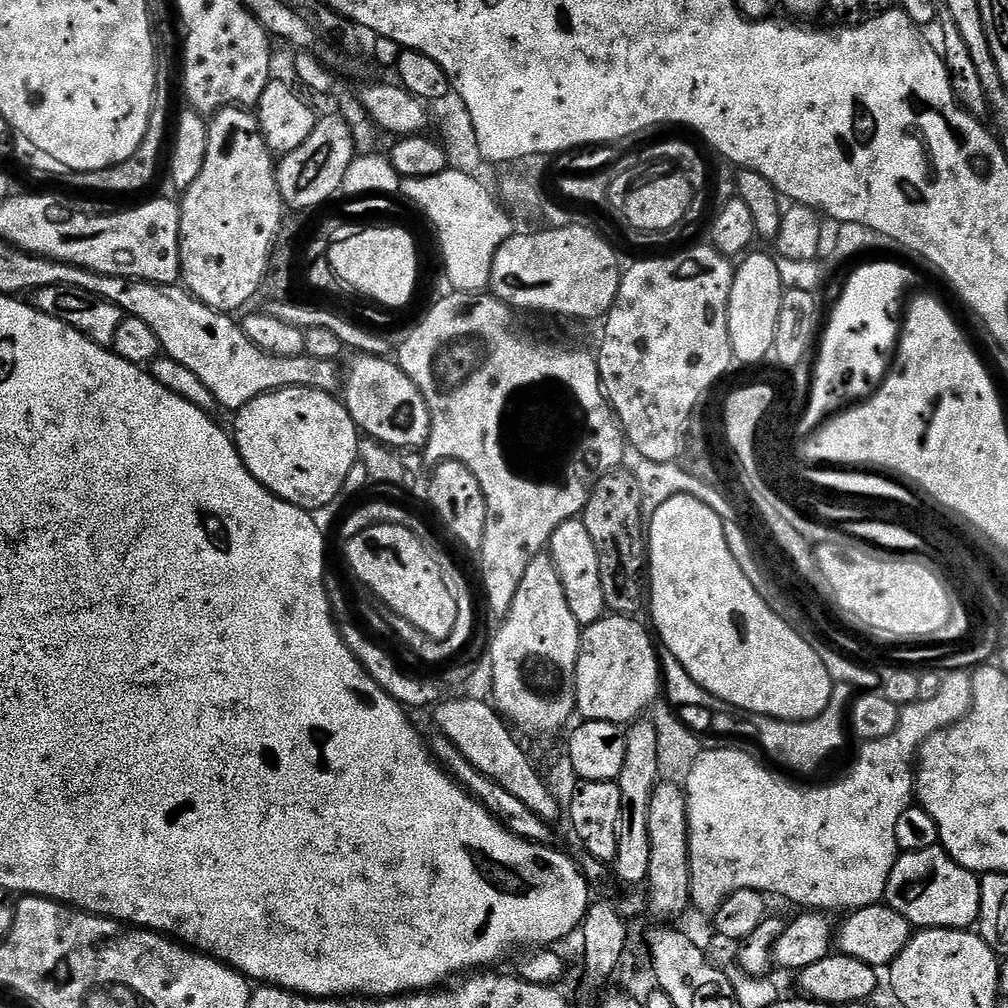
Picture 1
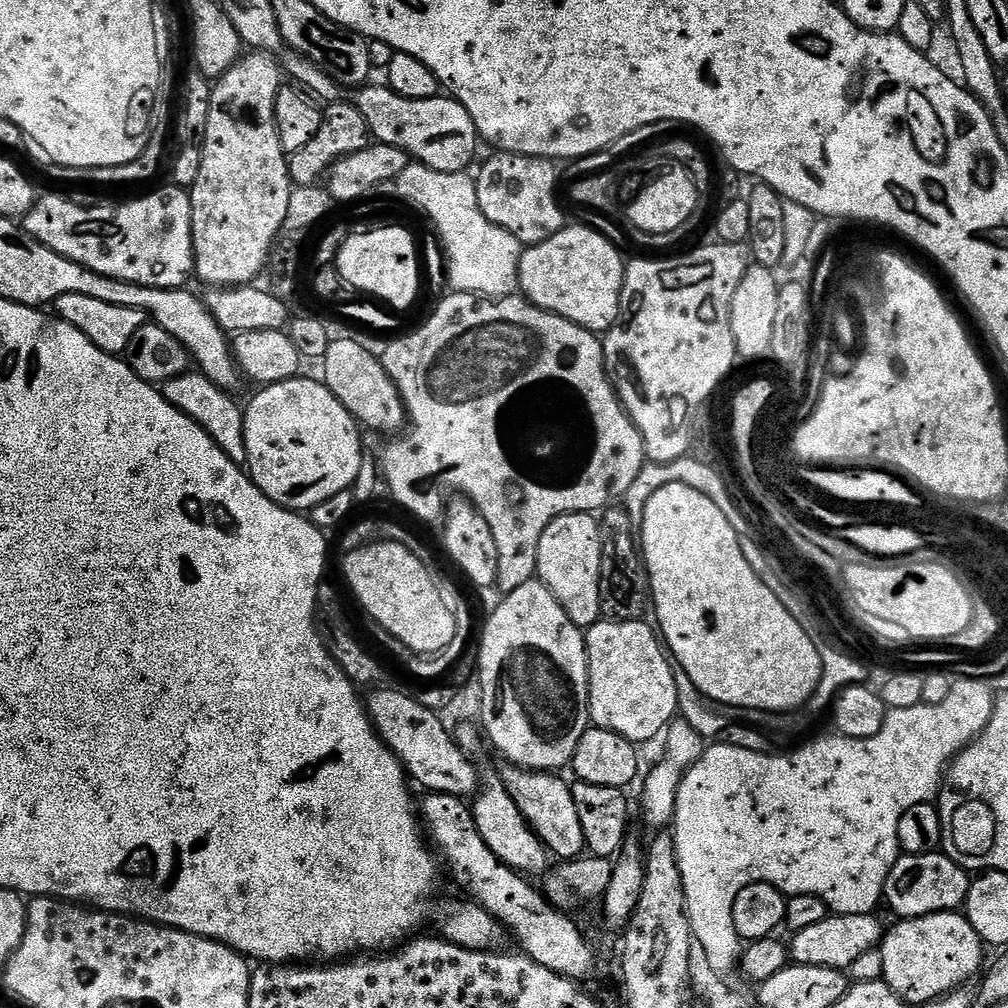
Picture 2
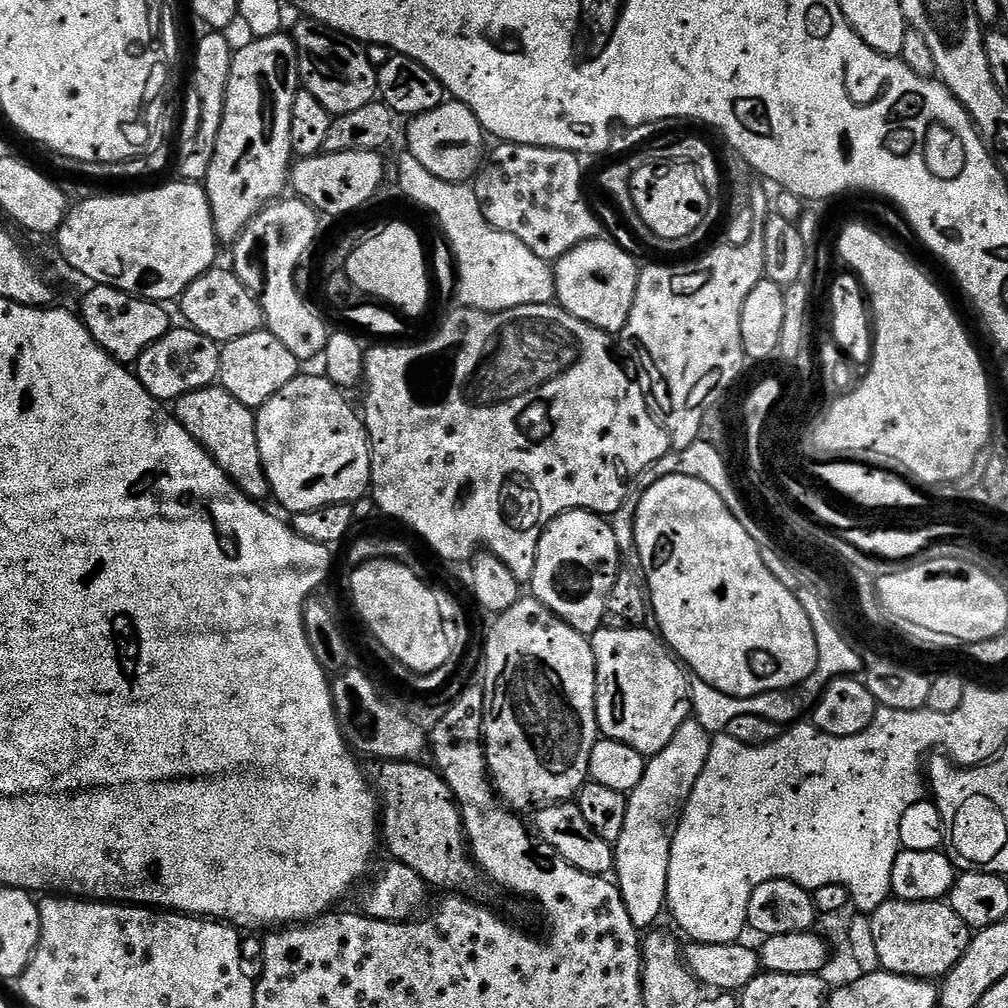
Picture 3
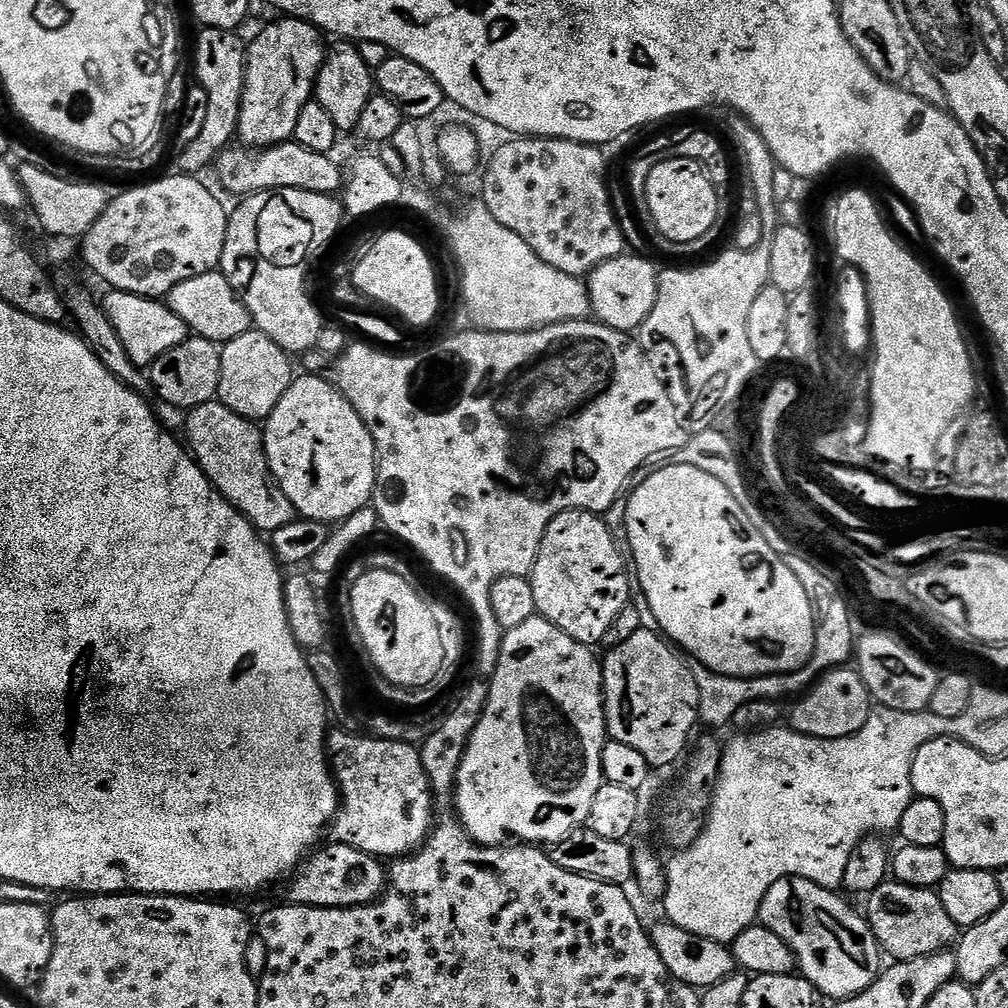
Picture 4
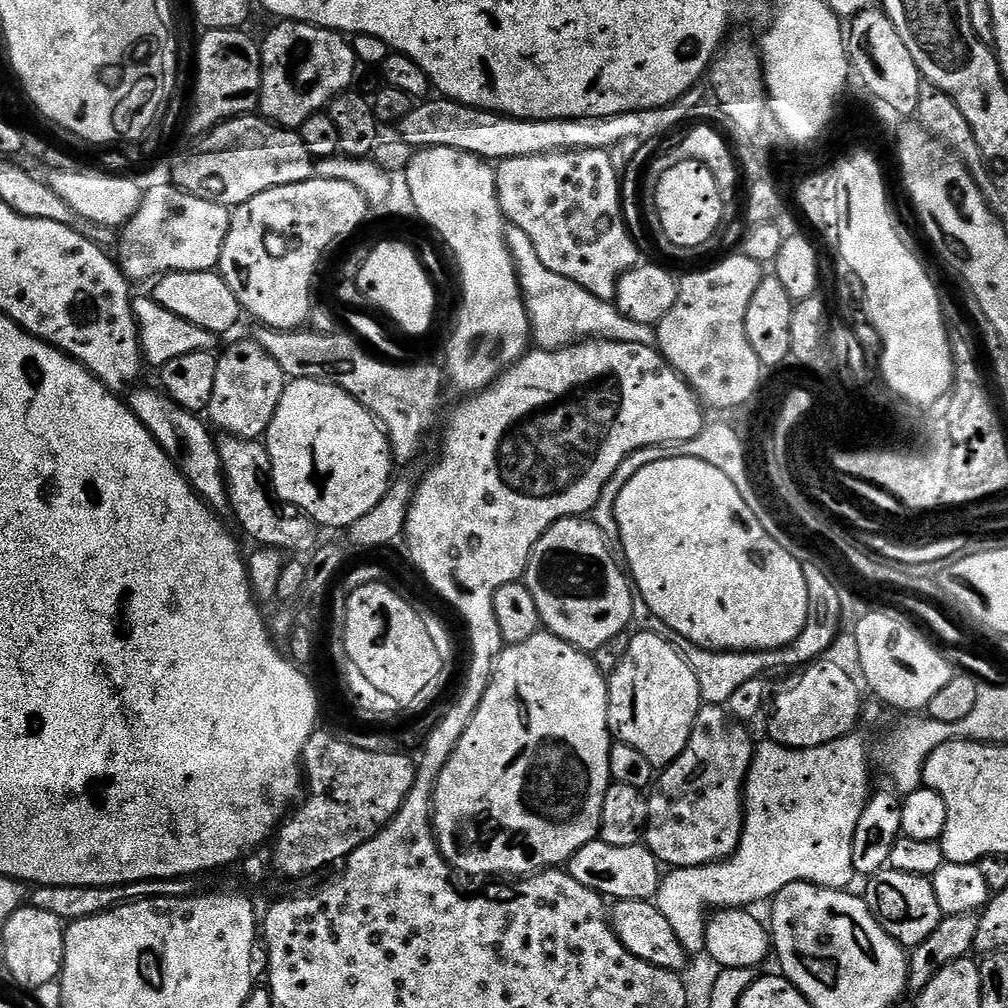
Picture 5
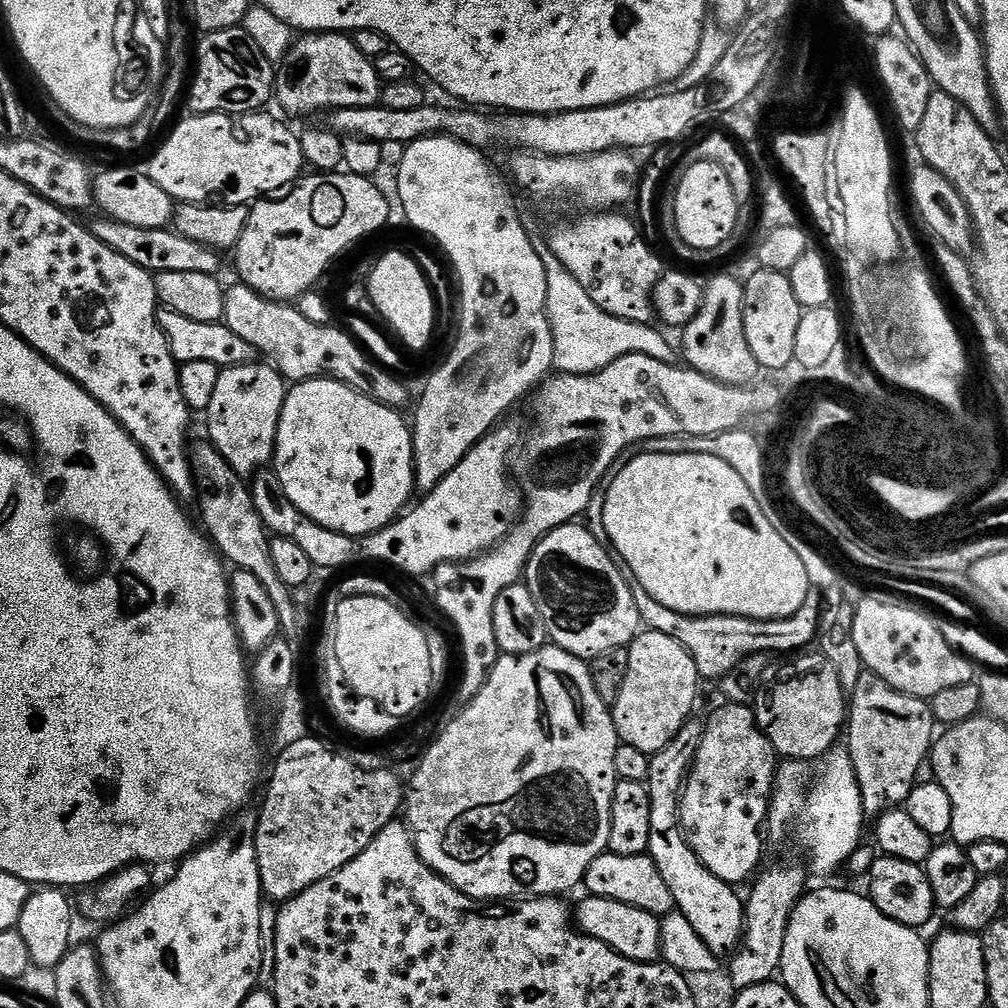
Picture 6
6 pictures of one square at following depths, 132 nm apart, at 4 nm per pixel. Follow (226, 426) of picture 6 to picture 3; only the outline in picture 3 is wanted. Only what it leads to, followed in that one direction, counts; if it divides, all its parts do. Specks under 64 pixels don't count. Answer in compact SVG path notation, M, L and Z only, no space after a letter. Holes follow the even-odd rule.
M267 330L254 334L245 334L243 338L234 338L220 349L219 387L226 389L242 406L258 410L282 386L286 386L296 376L301 375L302 361L290 354L290 349L279 338Z

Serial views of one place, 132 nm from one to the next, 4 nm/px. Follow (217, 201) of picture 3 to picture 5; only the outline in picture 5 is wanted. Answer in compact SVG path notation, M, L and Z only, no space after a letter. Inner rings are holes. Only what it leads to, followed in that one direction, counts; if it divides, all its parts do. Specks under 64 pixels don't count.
M280 22L277 25L260 44L262 90L258 112L265 120L279 124L282 128L298 130L302 122L306 122L306 118L316 112L325 111L338 94L343 94L353 87L358 61L347 35L332 32L328 28L319 28L317 24Z

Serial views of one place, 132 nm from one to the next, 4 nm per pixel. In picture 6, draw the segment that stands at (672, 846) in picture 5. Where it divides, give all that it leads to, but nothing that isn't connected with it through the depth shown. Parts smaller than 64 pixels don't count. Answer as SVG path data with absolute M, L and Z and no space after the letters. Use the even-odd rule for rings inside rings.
M731 702L724 706L704 724L702 746L698 746L698 754L684 781L684 791L680 793L680 829L694 854L698 854L702 866L706 866L714 878L740 886L743 880L751 881L761 867L760 855L764 852L764 831L768 808L772 804L778 757L772 743L757 728L756 713L751 707Z

